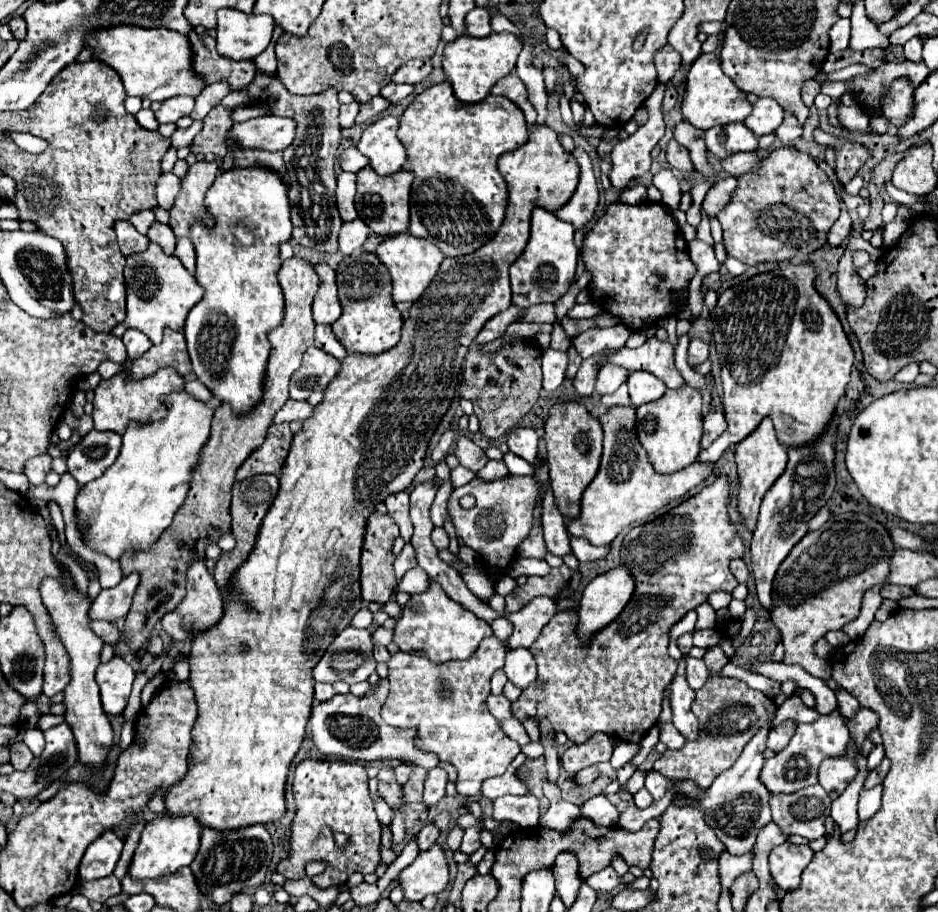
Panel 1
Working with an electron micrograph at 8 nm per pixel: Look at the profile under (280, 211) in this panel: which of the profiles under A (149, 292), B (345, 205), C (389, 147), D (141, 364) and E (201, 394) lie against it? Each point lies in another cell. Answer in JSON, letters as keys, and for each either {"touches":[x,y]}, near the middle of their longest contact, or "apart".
{"A":{"touches":[195,303]},"B":"apart","C":"apart","D":{"touches":[187,350]},"E":{"touches":[206,387]}}

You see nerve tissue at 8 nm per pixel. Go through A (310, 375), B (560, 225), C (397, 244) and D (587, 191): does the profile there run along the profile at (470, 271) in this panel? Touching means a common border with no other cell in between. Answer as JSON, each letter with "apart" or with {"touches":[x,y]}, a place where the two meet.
{"A":{"touches":[335,377]},"B":{"touches":[525,247]},"C":{"touches":[431,281]},"D":{"touches":[577,183]}}

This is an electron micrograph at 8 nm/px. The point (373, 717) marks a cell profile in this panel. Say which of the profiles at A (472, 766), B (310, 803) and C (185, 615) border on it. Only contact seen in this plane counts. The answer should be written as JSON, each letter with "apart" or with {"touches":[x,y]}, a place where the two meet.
{"A":{"touches":[404,727]},"B":{"touches":[347,760]},"C":"apart"}

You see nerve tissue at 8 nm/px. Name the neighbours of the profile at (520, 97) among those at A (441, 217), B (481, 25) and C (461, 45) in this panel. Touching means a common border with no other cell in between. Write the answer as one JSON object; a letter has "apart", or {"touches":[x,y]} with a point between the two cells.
{"A":{"touches":[514,103]},"B":"apart","C":{"touches":[501,79]}}

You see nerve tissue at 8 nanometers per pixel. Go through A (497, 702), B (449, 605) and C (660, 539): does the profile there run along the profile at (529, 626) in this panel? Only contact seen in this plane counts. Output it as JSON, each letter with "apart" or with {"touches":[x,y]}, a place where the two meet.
{"A":"apart","B":"apart","C":{"touches":[541,629]}}

